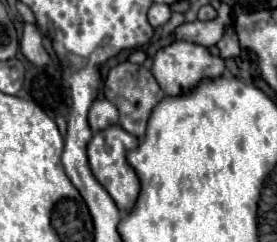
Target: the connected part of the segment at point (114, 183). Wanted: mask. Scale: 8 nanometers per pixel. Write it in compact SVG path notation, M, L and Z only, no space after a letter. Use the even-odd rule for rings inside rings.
M118 124L108 126L106 130L94 134L94 138L88 144L88 162L90 162L94 178L106 188L106 192L112 196L112 200L116 202L120 212L124 212L124 214L128 214L134 208L136 196L140 194L140 180L138 180L134 168L126 162L126 152L136 146L138 146L138 138L128 134Z

